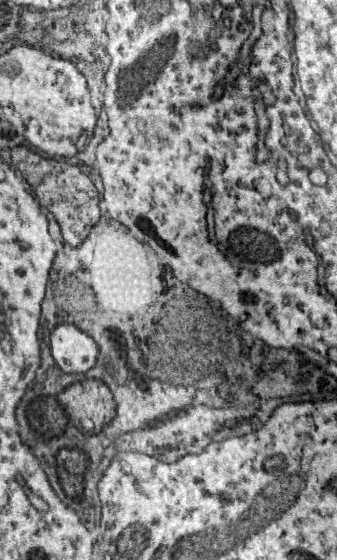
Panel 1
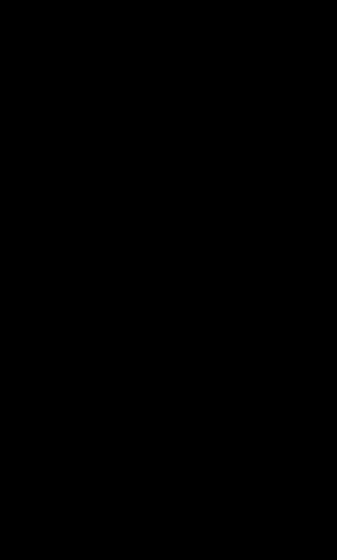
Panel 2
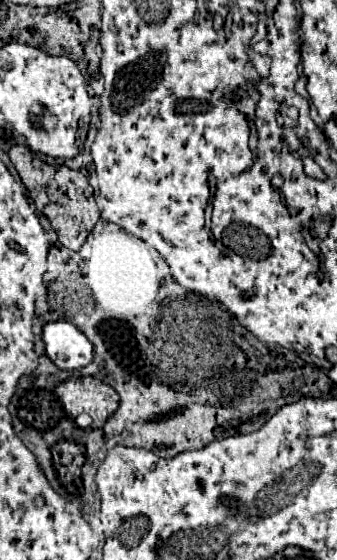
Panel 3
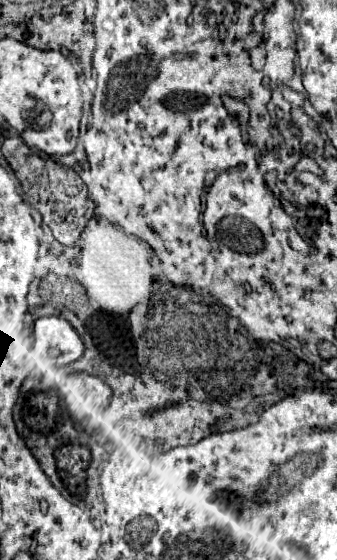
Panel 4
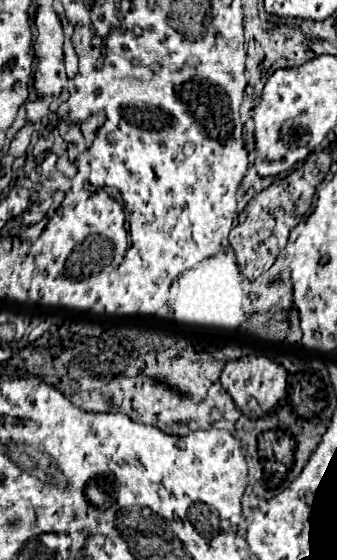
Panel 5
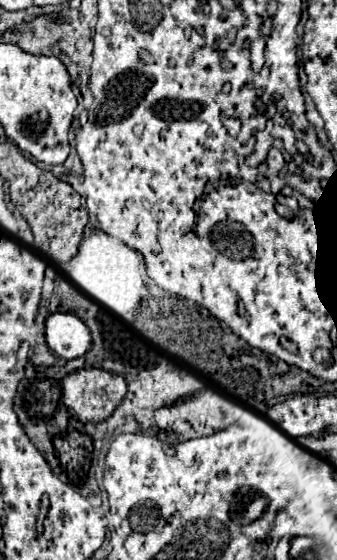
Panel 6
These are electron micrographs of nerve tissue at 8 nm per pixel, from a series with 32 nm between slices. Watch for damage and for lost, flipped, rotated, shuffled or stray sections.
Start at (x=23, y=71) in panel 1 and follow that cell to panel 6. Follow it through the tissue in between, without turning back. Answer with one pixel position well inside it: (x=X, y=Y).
(x=34, y=97)

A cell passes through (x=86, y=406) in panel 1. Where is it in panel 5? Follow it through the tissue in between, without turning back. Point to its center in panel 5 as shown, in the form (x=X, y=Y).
(x=254, y=385)

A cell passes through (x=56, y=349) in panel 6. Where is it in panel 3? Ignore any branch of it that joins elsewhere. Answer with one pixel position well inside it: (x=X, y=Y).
(x=69, y=350)

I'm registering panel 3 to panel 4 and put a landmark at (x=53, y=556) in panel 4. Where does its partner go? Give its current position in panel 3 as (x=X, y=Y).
(x=47, y=552)

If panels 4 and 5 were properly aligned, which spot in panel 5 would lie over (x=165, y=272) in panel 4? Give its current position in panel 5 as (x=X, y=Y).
(x=159, y=303)

